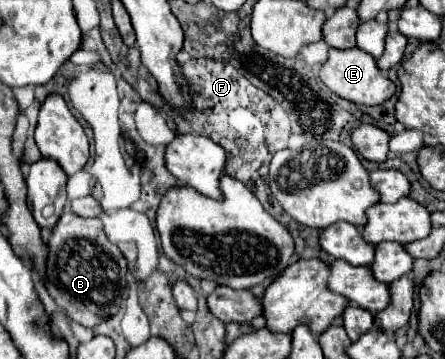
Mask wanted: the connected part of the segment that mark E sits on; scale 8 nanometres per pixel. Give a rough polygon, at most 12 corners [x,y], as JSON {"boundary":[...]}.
{"boundary":[[330,48],[320,80],[354,104],[382,104],[396,86],[358,48]]}

